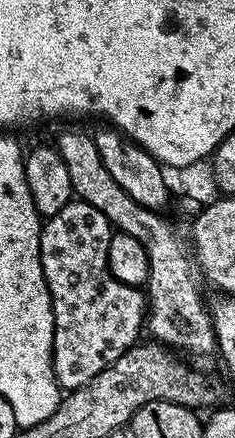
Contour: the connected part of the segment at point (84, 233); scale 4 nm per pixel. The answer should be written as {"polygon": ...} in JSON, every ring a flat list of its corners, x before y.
{"polygon":[[71,200,43,223,40,232,40,263,52,297,56,331,52,334,50,373,65,391,84,386,118,356,137,345,146,322,146,298,137,287,117,280,108,267,112,223,94,208]]}

